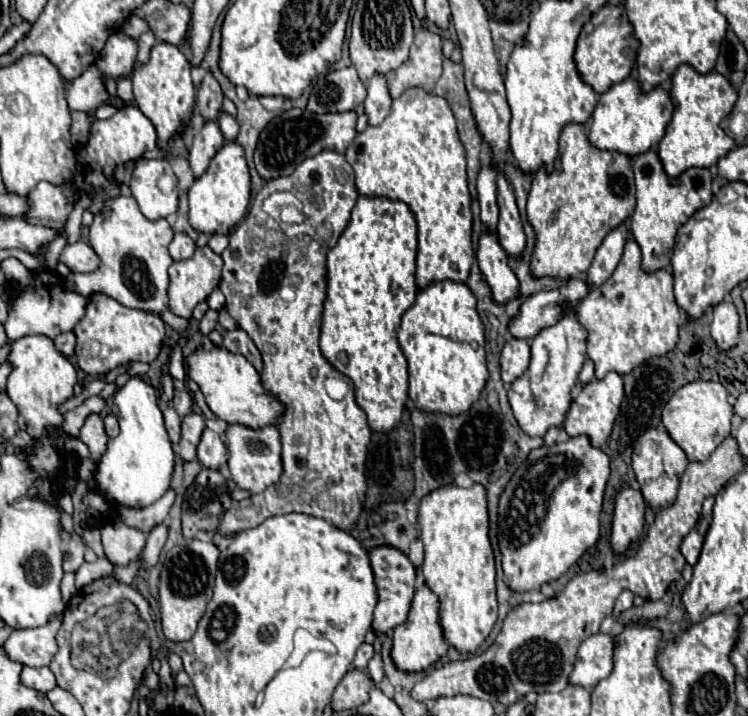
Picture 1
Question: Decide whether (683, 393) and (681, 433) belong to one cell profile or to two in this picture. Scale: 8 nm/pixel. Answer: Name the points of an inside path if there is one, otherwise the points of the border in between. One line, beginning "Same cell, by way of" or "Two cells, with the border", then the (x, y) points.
Same cell, by way of (691, 413)

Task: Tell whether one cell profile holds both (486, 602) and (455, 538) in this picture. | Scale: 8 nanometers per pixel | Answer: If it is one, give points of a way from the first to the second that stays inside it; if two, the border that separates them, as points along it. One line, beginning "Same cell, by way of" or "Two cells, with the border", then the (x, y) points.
Same cell, by way of (466, 551)

